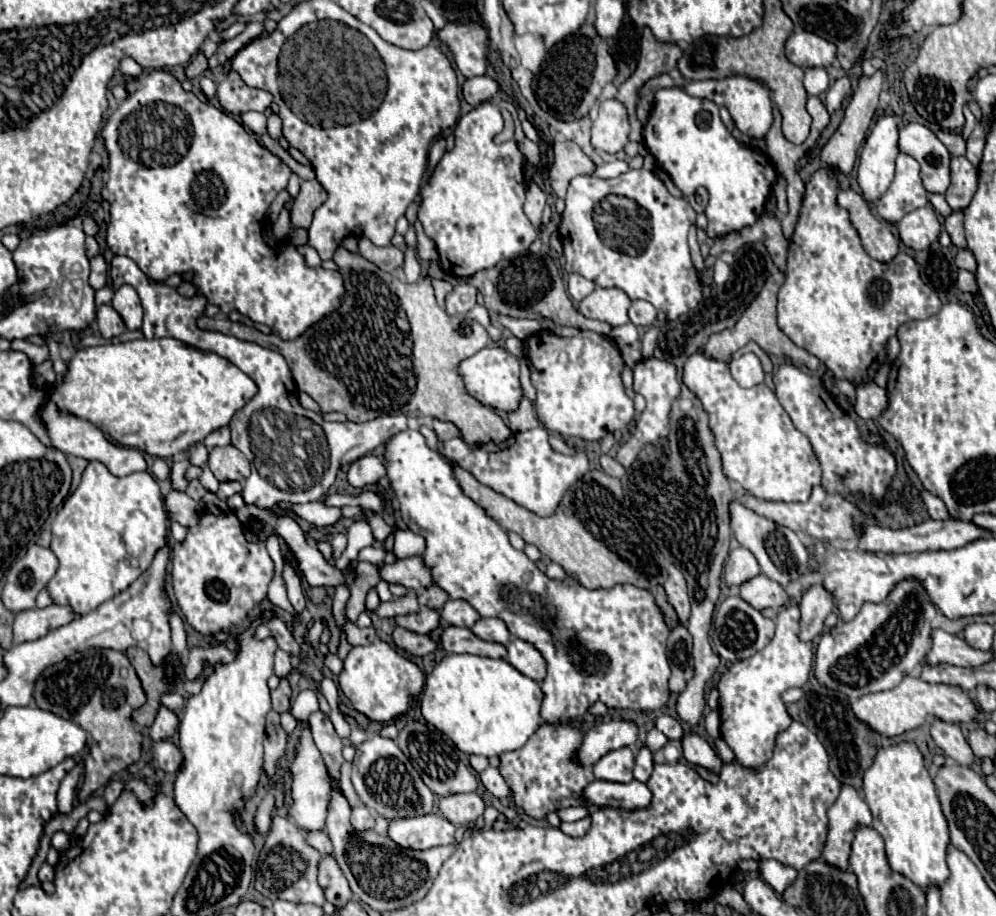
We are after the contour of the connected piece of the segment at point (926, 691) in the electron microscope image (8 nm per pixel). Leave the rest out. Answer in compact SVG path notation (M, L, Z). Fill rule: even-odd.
M904 677L894 689L880 691L880 693L868 693L852 703L852 711L858 719L868 723L872 729L886 737L900 735L908 729L916 729L926 721L926 715L940 717L950 723L972 723L978 717L978 707L970 699L968 693L964 693L958 685L940 685L940 683L926 683L918 677Z

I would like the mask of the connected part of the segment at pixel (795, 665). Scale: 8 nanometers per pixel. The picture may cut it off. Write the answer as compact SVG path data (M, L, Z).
M796 603L786 605L778 617L776 617L776 633L772 637L772 641L758 651L756 655L734 663L720 679L718 689L720 689L720 733L722 739L732 747L732 751L736 753L736 759L746 765L746 767L760 767L762 763L766 763L772 757L772 749L774 749L774 739L780 731L784 731L790 725L790 715L780 699L780 693L784 693L790 687L796 685L806 685L810 671L814 667L814 641L802 641L800 639L800 607Z

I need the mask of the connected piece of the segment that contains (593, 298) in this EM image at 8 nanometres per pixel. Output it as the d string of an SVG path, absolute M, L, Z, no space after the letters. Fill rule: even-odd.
M596 287L594 293L588 295L584 301L580 301L576 307L584 317L606 321L612 327L630 323L628 319L630 297L616 287L610 287L610 289Z

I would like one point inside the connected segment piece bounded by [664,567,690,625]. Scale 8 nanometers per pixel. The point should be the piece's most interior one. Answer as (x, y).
(675, 587)

